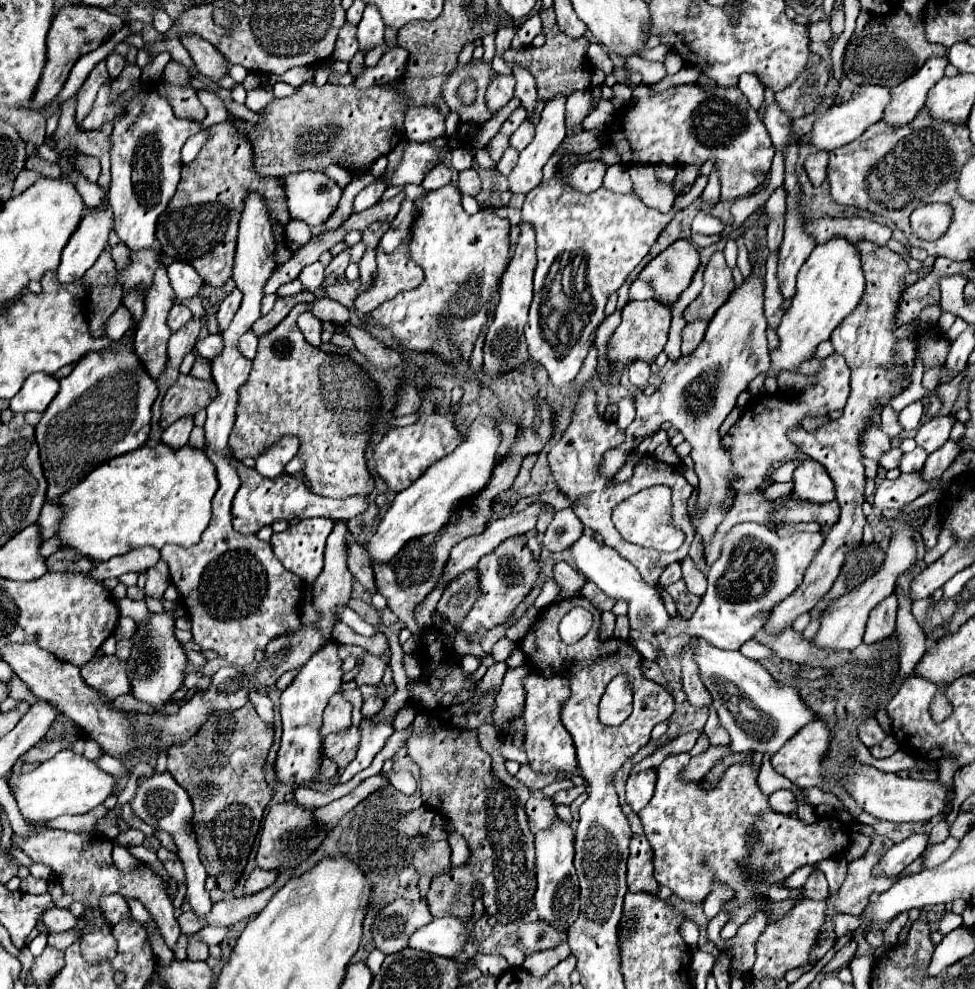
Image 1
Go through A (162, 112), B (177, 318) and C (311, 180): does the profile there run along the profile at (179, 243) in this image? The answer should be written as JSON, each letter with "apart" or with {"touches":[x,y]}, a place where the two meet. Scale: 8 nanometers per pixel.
{"A":{"touches":[167,204]},"B":"apart","C":{"touches":[284,198]}}

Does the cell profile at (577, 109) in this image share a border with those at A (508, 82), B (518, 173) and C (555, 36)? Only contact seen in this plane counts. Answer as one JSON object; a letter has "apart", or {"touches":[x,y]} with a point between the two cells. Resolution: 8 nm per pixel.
{"A":"apart","B":{"touches":[564,117]},"C":{"touches":[578,89]}}

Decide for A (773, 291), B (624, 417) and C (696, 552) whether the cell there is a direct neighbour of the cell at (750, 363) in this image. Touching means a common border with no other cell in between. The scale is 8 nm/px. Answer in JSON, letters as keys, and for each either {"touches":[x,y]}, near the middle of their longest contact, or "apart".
{"A":{"touches":[763,302]},"B":{"touches":[635,415]},"C":{"touches":[701,541]}}

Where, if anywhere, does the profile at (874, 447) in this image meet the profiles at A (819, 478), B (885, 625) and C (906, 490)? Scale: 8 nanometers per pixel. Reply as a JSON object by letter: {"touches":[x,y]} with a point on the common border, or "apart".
{"A":"apart","B":"apart","C":"apart"}

